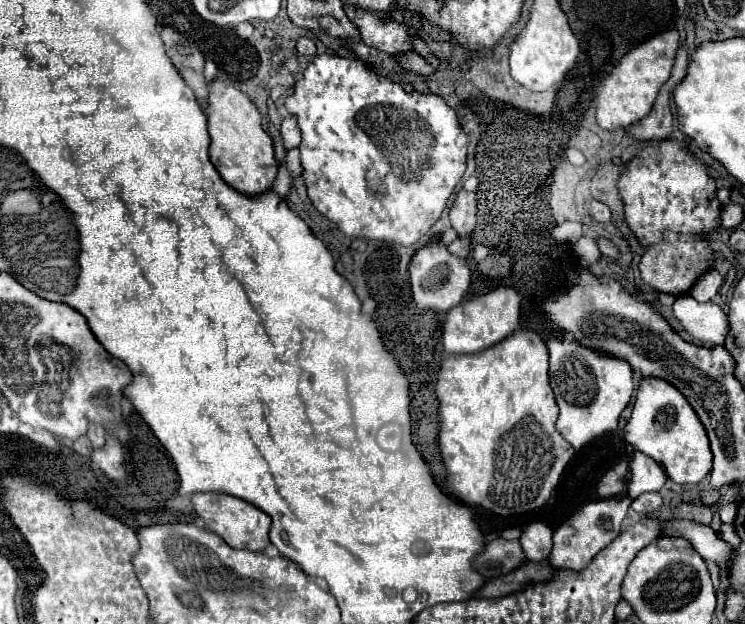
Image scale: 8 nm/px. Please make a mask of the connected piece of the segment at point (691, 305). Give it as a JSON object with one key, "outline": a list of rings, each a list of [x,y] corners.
{"outline":[[[681,295],[673,303],[673,313],[695,339],[705,345],[723,345],[729,321],[719,305],[697,303],[691,295]]]}

